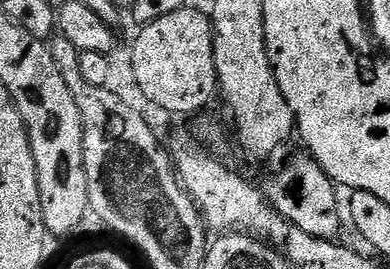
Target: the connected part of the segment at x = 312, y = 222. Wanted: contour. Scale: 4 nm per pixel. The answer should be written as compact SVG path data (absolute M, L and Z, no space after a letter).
M300 152L280 174L273 175L267 182L267 190L265 189L267 201L281 217L301 228L301 232L309 232L309 236L317 236L330 242L340 237L341 206L335 193L337 187L331 177L306 152Z

